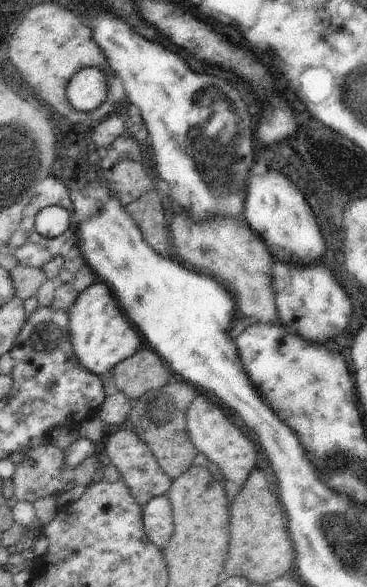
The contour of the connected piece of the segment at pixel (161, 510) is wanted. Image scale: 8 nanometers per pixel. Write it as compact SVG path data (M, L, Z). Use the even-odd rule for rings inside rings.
M167 493L156 496L143 506L143 522L147 538L162 551L174 531L172 506Z

